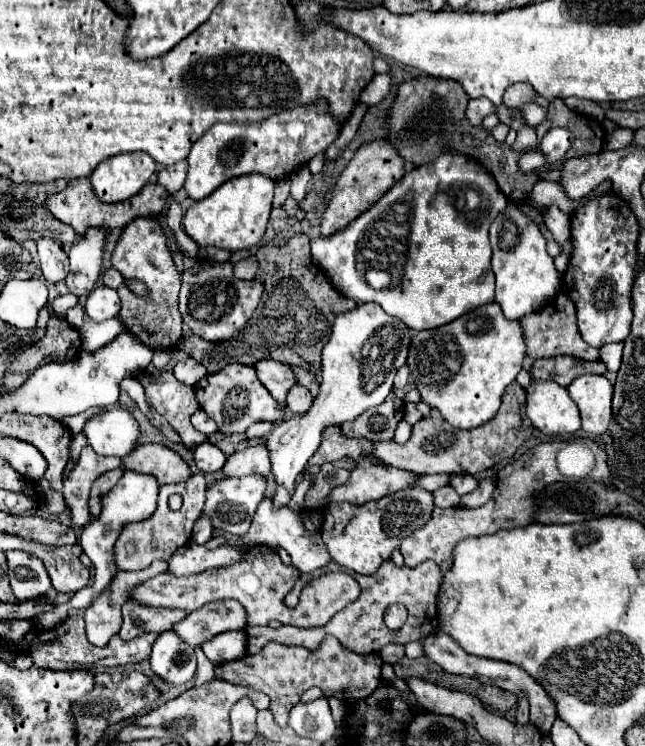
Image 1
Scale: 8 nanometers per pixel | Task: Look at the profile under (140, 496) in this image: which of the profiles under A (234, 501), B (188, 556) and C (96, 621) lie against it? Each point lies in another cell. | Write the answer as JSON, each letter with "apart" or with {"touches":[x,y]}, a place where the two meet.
{"A":"apart","B":"apart","C":{"touches":[111,582]}}

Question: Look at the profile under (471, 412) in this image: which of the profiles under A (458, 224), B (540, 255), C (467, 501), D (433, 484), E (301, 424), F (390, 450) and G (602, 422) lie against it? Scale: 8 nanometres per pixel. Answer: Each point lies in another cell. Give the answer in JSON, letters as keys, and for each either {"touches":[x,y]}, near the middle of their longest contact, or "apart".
{"A":{"touches":[455,318]},"B":{"touches":[503,312]},"C":"apart","D":"apart","E":{"touches":[408,348]},"F":{"touches":[478,425]},"G":"apart"}

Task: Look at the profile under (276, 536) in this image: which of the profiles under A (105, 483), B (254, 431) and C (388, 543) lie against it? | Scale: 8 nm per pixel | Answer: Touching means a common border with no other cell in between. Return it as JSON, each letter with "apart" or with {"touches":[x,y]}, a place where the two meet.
{"A":"apart","B":"apart","C":{"touches":[325,545]}}

